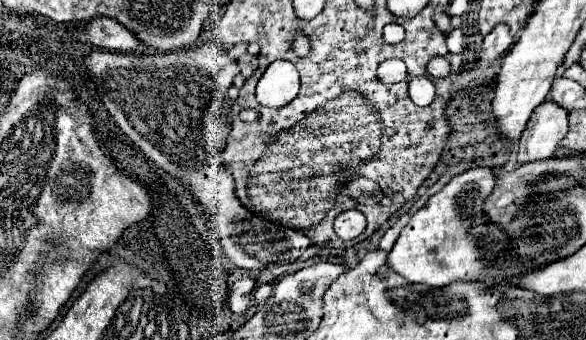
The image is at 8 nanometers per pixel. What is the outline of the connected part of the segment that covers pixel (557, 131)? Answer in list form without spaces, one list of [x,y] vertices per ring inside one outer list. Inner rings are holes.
[[[546,99],[532,113],[520,145],[518,145],[518,163],[530,163],[536,159],[552,157],[558,143],[568,133],[568,111],[564,111],[552,99]]]

